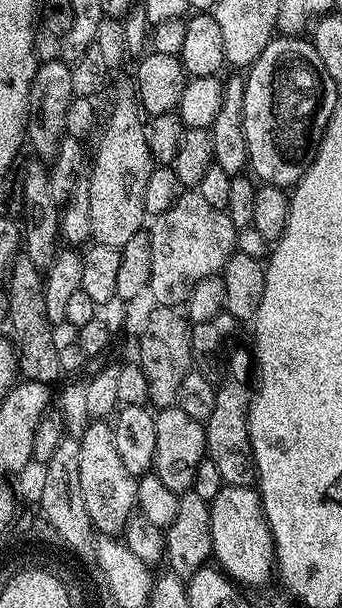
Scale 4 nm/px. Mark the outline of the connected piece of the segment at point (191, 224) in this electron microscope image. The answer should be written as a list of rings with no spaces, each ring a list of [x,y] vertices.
[[[185,190],[166,209],[166,213],[155,216],[147,228],[150,237],[150,281],[148,282],[147,294],[156,298],[155,302],[161,307],[179,308],[187,304],[188,294],[202,281],[211,275],[220,275],[223,272],[226,261],[236,251],[236,232],[238,228],[230,221],[227,210],[214,209],[214,205],[208,204],[199,190]]]

